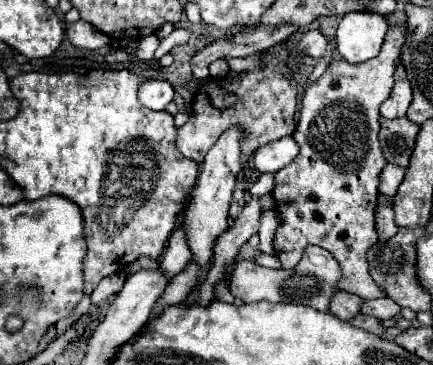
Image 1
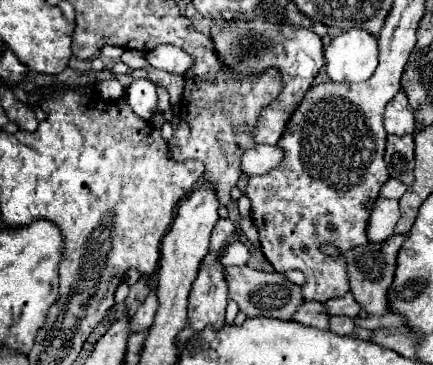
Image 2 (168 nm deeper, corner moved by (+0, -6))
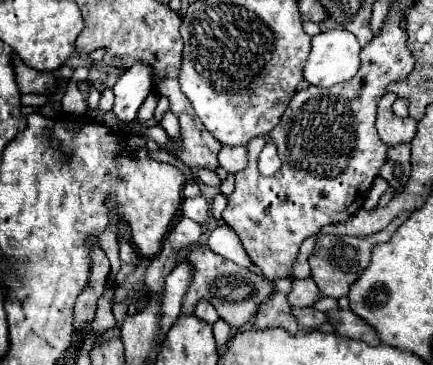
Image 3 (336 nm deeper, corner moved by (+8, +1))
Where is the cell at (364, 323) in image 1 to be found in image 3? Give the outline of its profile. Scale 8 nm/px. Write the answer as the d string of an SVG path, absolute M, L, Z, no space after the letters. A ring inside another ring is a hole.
M308 307L308 309L292 309L292 313L296 313L296 319L300 321L300 327L308 327L308 329L316 329L324 323L328 323L328 315L324 315L322 311Z

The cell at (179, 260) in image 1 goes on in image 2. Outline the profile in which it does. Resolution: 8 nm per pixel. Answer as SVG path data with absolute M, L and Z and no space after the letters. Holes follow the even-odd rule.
M150 292L148 298L140 304L140 308L136 310L136 314L130 318L132 320L132 334L148 330L154 322L154 312L156 312L158 300L156 300L156 292Z

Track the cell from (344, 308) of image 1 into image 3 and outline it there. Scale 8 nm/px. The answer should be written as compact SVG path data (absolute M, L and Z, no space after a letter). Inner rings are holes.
M276 279L274 281L276 293L260 305L256 317L254 317L254 327L284 327L288 333L296 335L298 333L298 321L292 315L292 305L288 303L288 293L292 291L292 281L290 279Z

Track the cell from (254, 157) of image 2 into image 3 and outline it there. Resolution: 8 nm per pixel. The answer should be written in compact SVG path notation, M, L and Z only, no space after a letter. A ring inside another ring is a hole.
M238 145L238 147L222 147L218 153L220 167L224 167L228 173L238 173L248 167L248 147Z

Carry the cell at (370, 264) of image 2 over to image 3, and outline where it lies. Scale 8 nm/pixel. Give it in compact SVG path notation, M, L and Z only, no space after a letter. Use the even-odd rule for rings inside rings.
M396 219L388 229L372 235L372 237L348 237L348 235L318 235L316 249L310 255L310 269L312 269L312 279L320 287L320 291L326 297L346 297L350 293L350 287L358 281L358 277L364 273L364 267L368 267L372 259L372 249L380 241L388 241L394 235L394 229L400 225L402 219Z

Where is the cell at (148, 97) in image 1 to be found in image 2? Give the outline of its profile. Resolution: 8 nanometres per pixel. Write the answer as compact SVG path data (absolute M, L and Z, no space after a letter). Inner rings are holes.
M138 78L128 86L128 106L136 116L150 120L154 116L154 108L158 104L156 84L148 78Z

